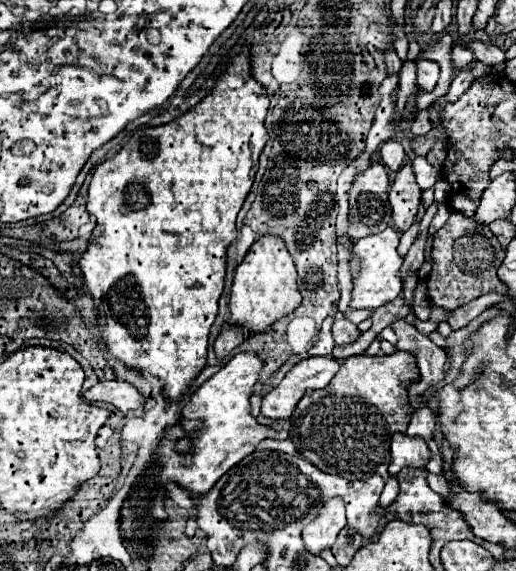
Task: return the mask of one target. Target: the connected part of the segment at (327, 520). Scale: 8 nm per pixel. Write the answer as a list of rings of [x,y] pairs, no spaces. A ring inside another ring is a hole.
[[[330,499],[320,509],[318,517],[304,527],[302,539],[306,549],[314,555],[320,555],[324,549],[330,549],[336,541],[336,535],[346,527],[344,503],[342,499]]]

